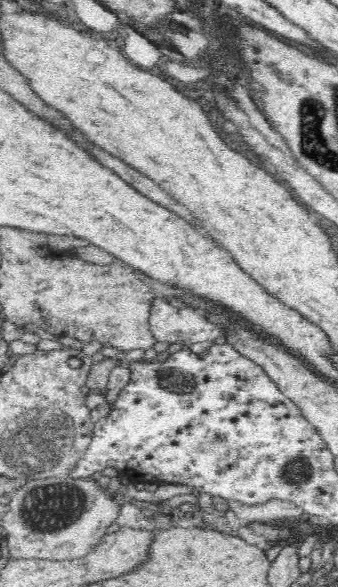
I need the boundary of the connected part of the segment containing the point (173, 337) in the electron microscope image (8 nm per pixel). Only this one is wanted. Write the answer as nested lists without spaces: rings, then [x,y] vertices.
[[[153,296],[150,300],[150,331],[155,333],[158,342],[169,345],[182,342],[187,348],[195,342],[214,341],[223,335],[222,329],[209,322],[205,314],[193,307],[176,308],[167,301],[161,296]]]

